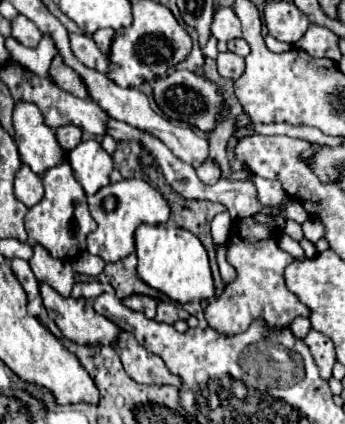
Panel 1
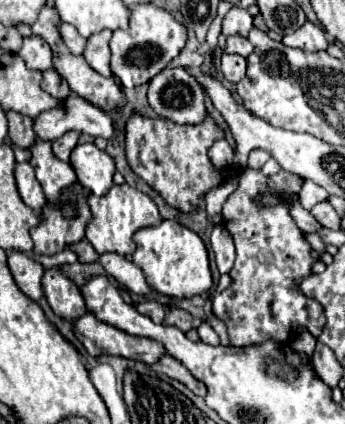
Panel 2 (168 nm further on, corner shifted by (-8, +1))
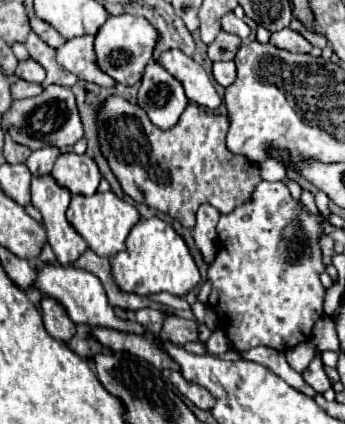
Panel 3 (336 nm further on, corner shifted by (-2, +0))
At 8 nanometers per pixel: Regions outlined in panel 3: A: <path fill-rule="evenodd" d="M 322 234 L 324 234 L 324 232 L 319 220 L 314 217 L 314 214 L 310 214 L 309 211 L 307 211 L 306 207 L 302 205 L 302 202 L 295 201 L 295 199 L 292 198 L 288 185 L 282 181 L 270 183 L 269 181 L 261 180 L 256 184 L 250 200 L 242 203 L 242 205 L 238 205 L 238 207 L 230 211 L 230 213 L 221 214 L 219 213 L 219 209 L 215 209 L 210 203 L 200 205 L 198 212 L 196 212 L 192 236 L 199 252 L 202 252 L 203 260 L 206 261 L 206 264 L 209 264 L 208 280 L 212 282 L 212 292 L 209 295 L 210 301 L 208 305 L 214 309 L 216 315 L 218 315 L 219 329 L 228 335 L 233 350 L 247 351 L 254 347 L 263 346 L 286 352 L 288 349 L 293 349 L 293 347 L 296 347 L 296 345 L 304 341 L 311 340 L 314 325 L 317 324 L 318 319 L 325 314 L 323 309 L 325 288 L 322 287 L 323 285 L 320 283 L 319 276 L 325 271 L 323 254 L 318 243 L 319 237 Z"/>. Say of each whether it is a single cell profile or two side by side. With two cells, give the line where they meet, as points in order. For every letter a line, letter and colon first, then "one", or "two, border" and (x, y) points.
A: two, border (221, 214), (214, 228), (217, 250), (215, 257), (209, 264)

